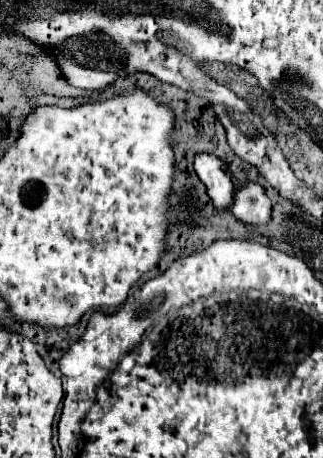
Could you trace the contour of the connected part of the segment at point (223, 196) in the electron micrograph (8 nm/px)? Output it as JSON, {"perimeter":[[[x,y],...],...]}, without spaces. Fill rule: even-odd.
{"perimeter":[[[197,155],[195,157],[195,173],[205,183],[207,195],[211,197],[215,209],[229,209],[235,197],[235,183],[231,179],[227,163],[223,163],[215,155]]]}

